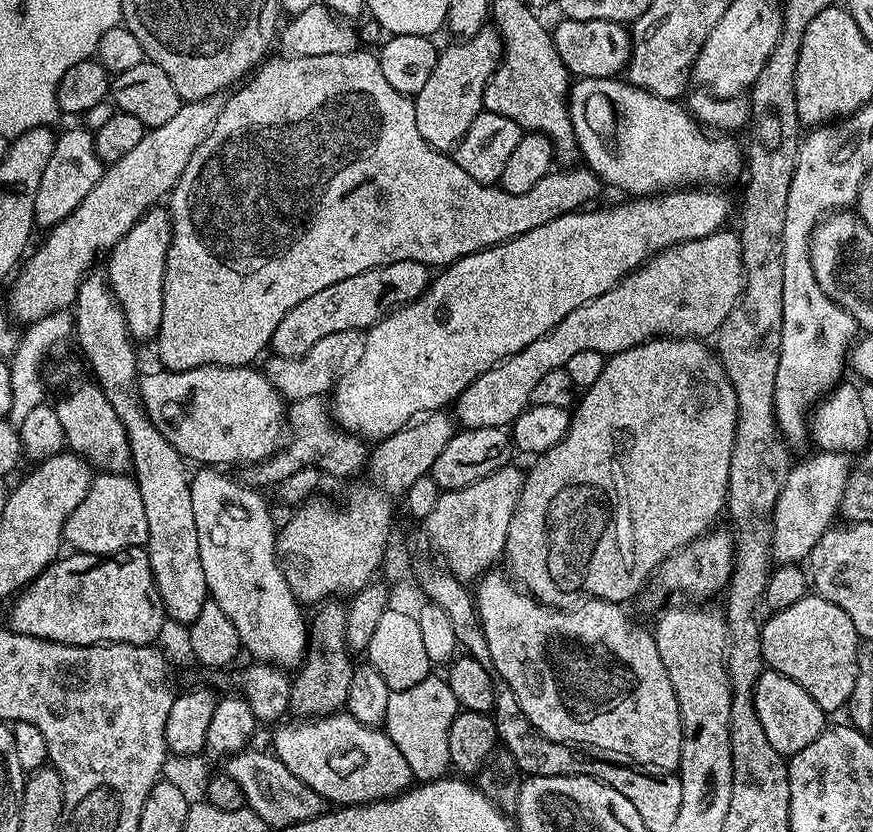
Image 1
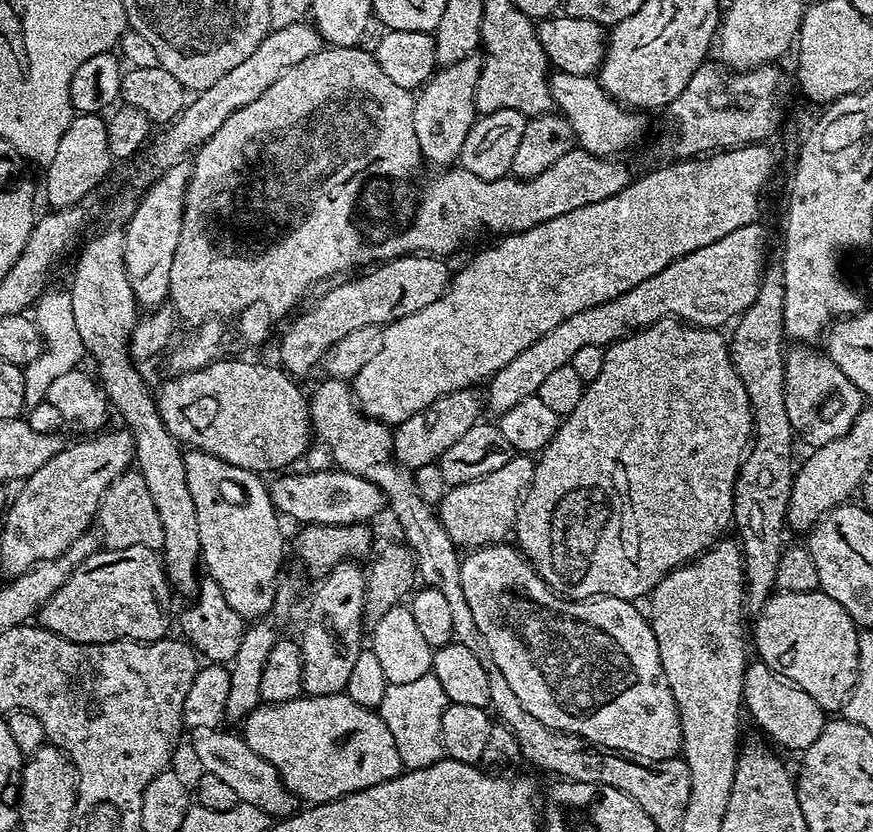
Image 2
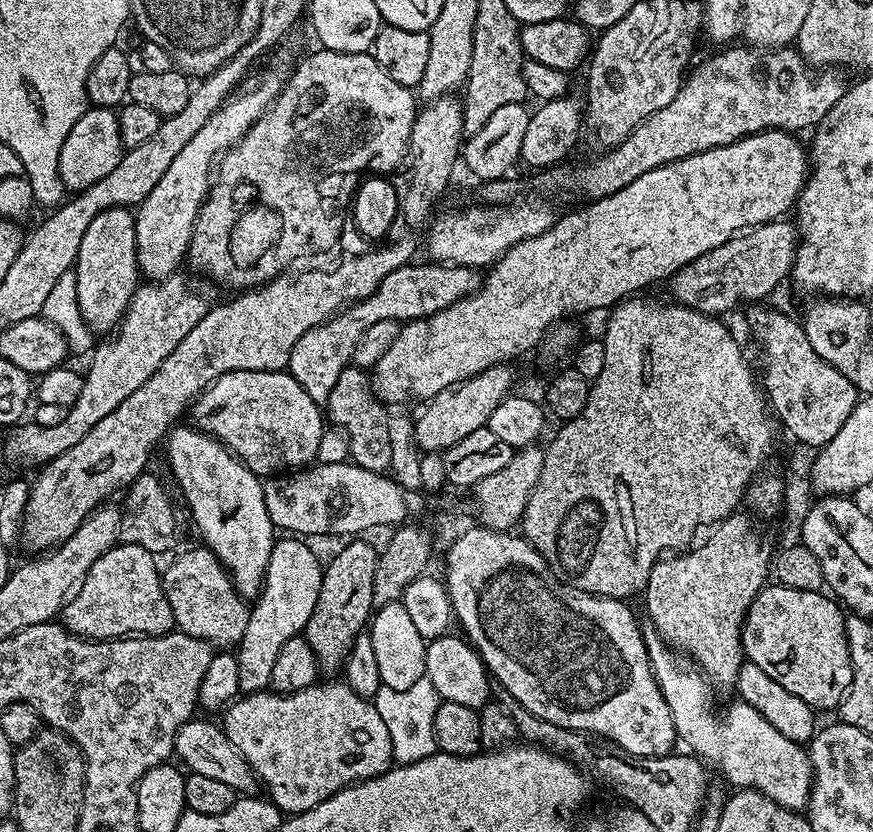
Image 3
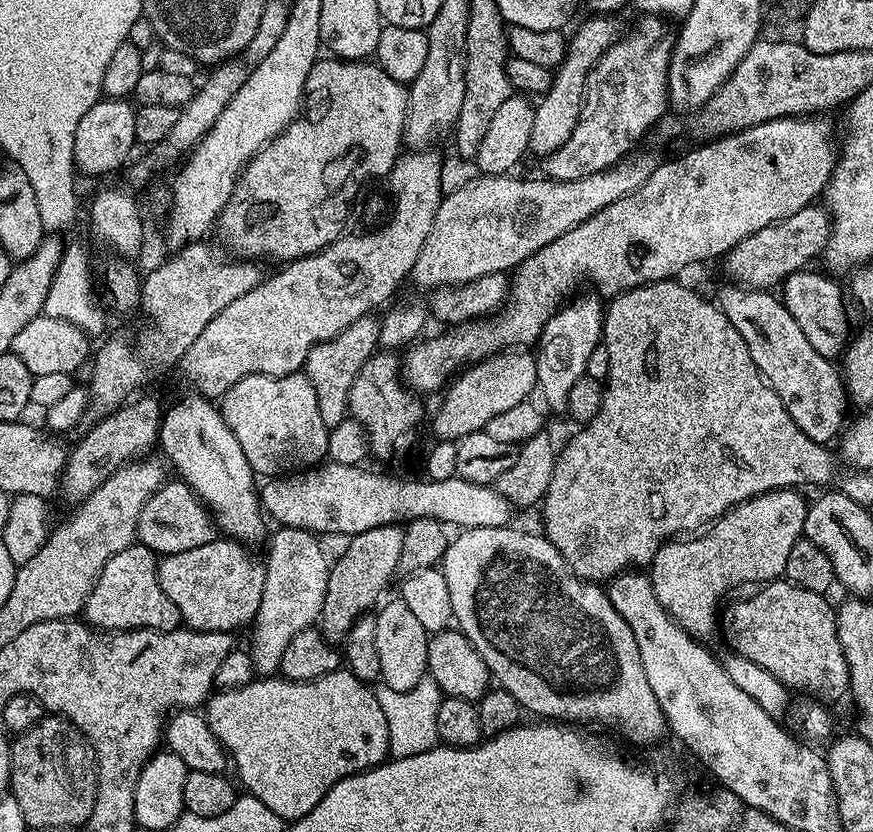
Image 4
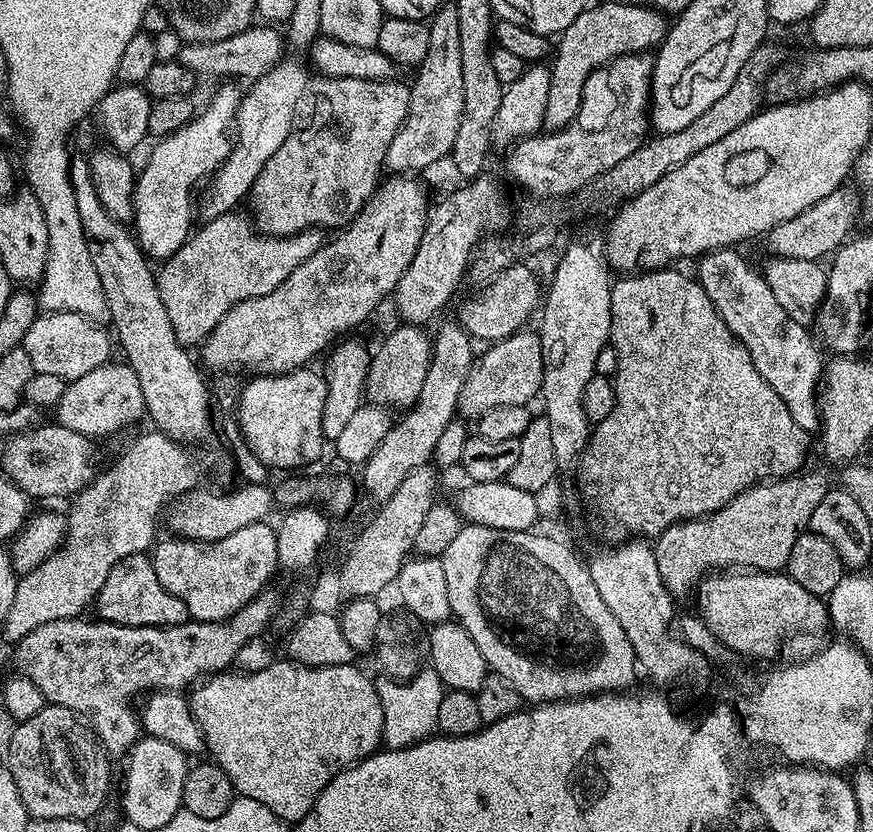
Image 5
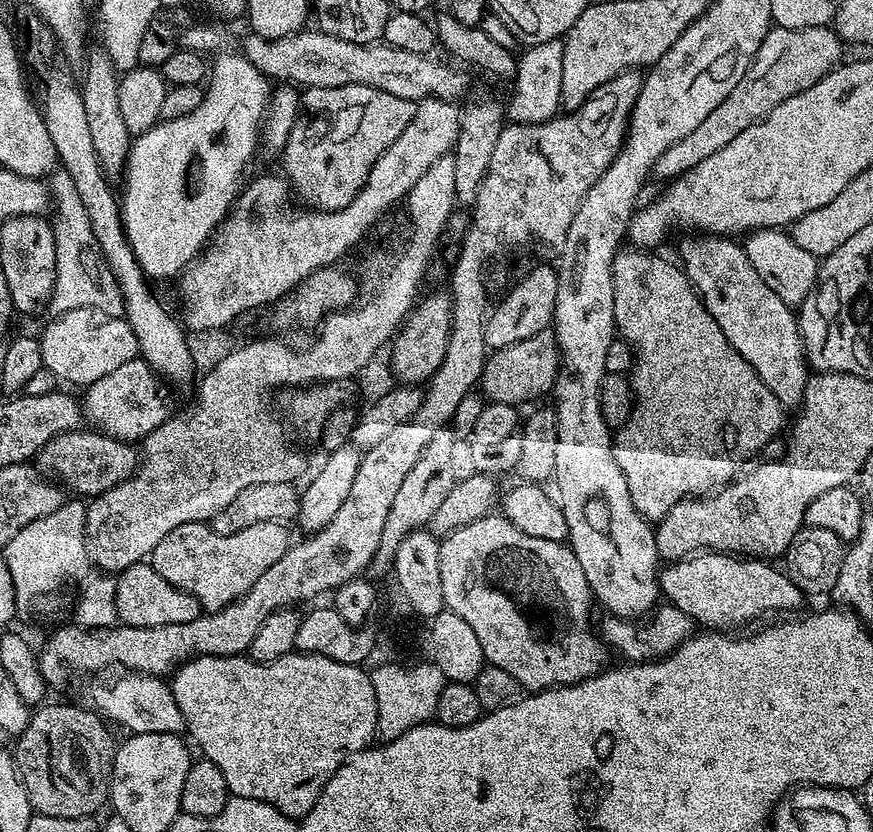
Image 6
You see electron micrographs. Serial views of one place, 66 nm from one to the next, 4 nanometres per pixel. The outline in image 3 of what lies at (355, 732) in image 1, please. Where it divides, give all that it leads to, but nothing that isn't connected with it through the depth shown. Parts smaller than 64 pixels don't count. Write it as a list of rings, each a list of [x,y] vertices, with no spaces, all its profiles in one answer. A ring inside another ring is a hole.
[[[317,682],[311,688],[303,688],[297,692],[281,694],[271,690],[263,692],[250,692],[241,695],[232,701],[223,709],[222,727],[226,738],[230,738],[230,742],[234,742],[234,746],[238,746],[238,750],[242,754],[242,758],[249,764],[256,779],[261,785],[268,787],[266,792],[267,799],[280,807],[281,813],[295,814],[305,812],[314,806],[318,806],[318,802],[326,802],[339,788],[347,788],[349,784],[359,784],[362,780],[369,780],[375,776],[380,776],[383,772],[393,767],[392,747],[390,746],[390,730],[386,730],[386,722],[382,722],[382,714],[378,714],[375,703],[372,700],[363,700],[358,694],[354,694],[354,690],[350,690],[350,686],[343,682],[337,684],[323,684]]]

